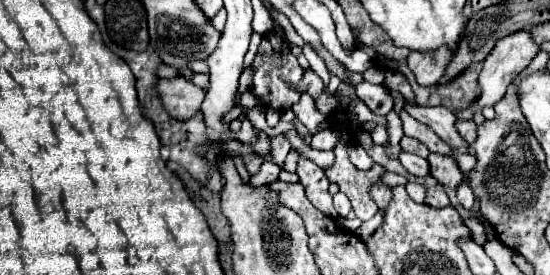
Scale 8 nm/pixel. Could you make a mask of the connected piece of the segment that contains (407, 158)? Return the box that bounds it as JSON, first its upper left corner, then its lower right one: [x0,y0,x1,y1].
[399,151,430,177]

